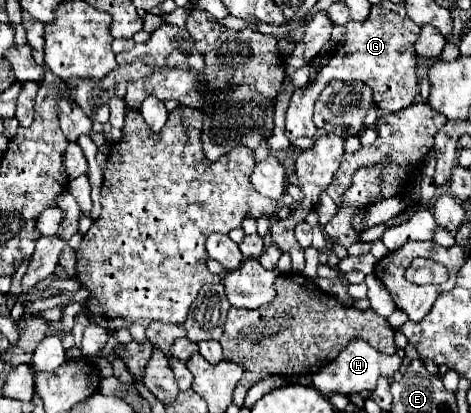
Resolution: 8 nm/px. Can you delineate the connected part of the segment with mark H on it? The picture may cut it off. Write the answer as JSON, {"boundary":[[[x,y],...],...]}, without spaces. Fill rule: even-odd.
{"boundary":[[[352,340],[340,354],[336,360],[332,360],[330,364],[326,364],[322,370],[318,370],[312,376],[312,384],[316,390],[320,390],[324,396],[332,394],[332,392],[342,392],[342,394],[352,394],[352,392],[362,392],[362,390],[374,390],[376,388],[376,380],[380,374],[392,376],[398,372],[402,360],[392,354],[382,354],[378,350],[374,350],[370,344],[366,344],[364,340]]]}

